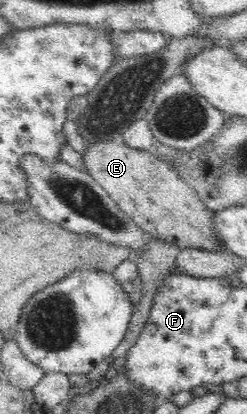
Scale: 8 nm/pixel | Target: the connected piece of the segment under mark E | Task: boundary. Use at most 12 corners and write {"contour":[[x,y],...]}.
{"contour":[[101,141],[88,174],[147,235],[226,250],[216,211],[151,151]]}

